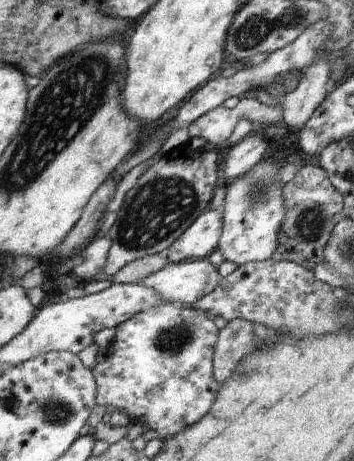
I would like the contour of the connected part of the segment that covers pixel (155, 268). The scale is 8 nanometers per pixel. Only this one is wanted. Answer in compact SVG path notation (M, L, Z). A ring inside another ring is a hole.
M167 252L144 257L126 265L109 280L114 284L141 284L144 279L161 271L169 263Z

